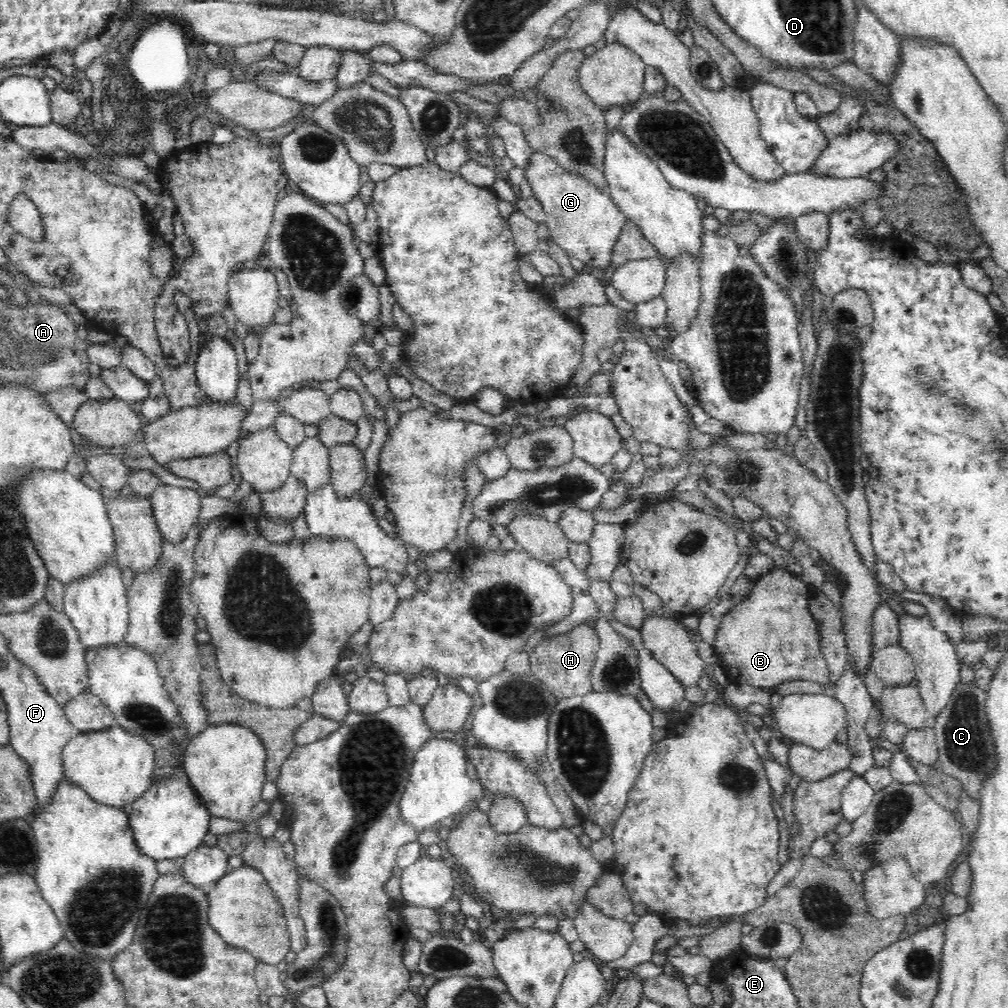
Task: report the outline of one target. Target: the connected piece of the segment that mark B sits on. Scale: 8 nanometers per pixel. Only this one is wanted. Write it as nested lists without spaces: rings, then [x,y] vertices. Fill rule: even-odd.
[[[777,567],[754,581],[747,595],[722,617],[713,644],[714,652],[730,681],[771,690],[791,680],[808,680],[826,683],[831,689],[828,665],[820,646],[818,623],[808,606],[808,600],[814,596],[814,592],[815,588],[806,585],[800,577]]]

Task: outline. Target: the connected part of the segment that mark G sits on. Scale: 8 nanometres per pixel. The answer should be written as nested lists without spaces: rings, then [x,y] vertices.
[[[533,150],[530,164],[525,169],[525,178],[532,187],[534,196],[541,202],[545,212],[545,224],[548,226],[552,240],[572,258],[578,258],[585,266],[592,266],[598,270],[612,269],[612,252],[622,230],[628,224],[626,215],[618,208],[608,192],[598,190],[591,182],[578,174],[570,174],[564,170],[553,158],[543,152]]]

